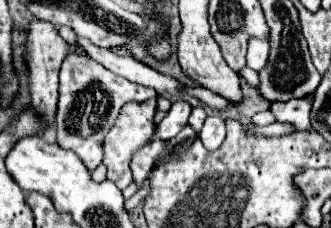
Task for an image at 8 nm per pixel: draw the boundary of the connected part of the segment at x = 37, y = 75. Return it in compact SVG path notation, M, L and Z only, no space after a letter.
M32 18L28 24L28 32L26 32L26 42L24 42L24 64L26 64L26 76L28 76L28 88L30 88L30 96L32 96L32 104L34 110L48 122L48 126L54 122L54 112L56 112L56 102L58 102L58 70L60 64L66 60L66 54L70 54L72 50L76 54L86 56L86 50L78 44L68 44L56 30L54 24Z

